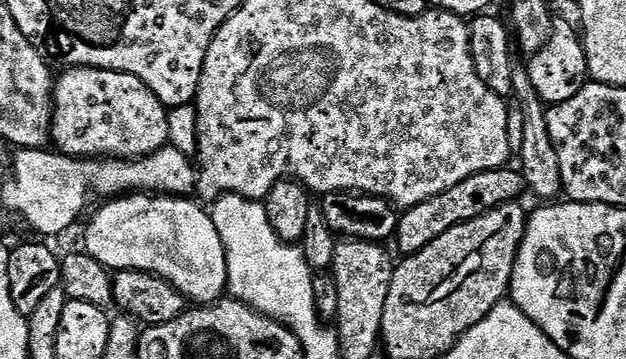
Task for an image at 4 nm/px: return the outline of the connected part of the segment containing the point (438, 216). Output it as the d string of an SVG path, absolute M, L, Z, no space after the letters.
M511 168L490 169L477 175L469 175L469 179L461 179L457 187L449 187L449 191L441 191L441 195L433 195L417 203L412 209L402 210L399 225L395 229L393 245L400 249L403 257L412 257L414 253L433 243L433 239L445 235L445 231L469 219L477 219L482 213L496 209L499 205L519 201L522 193L525 193L523 174L518 168Z

